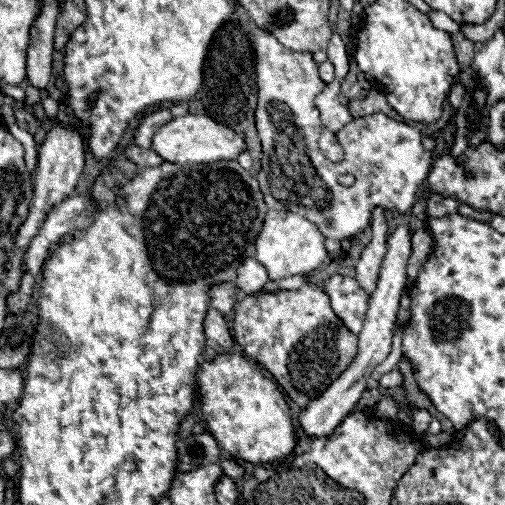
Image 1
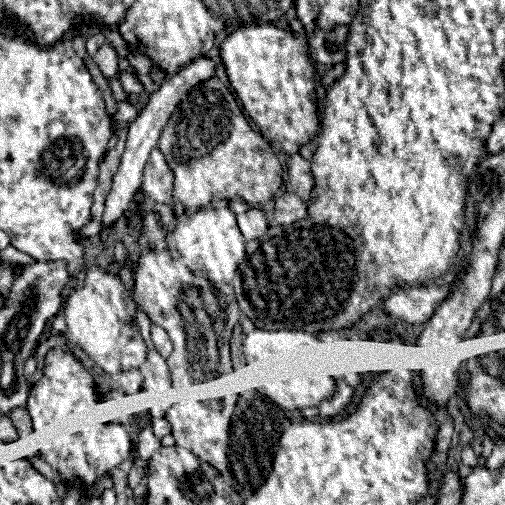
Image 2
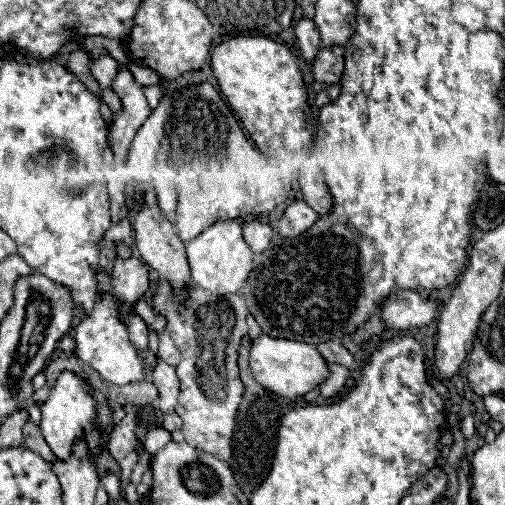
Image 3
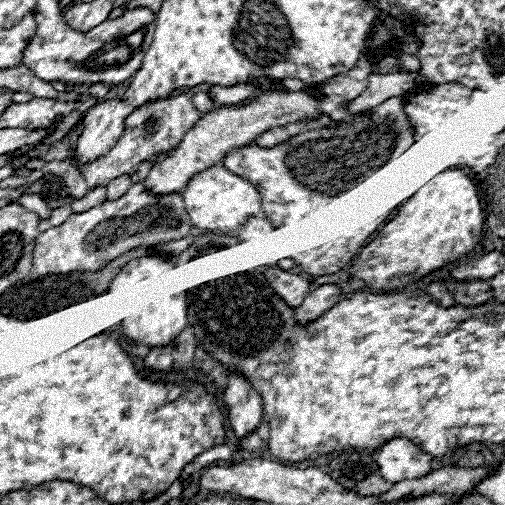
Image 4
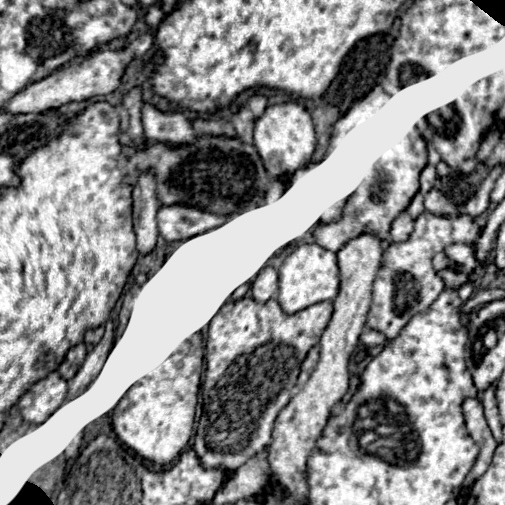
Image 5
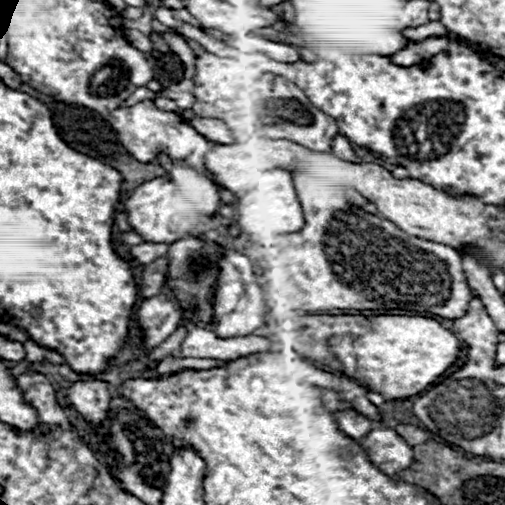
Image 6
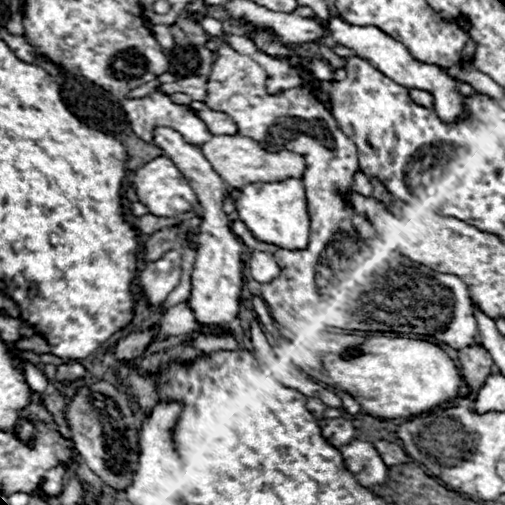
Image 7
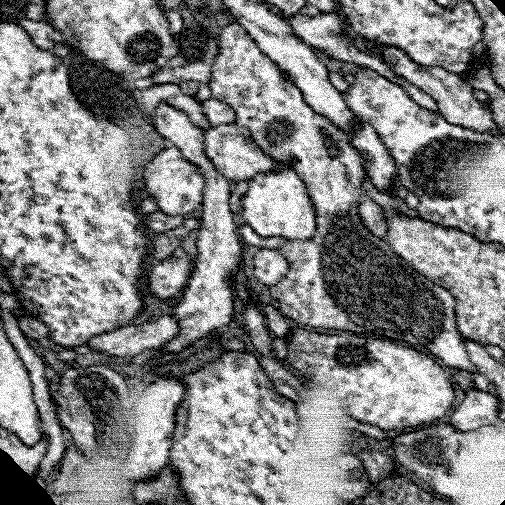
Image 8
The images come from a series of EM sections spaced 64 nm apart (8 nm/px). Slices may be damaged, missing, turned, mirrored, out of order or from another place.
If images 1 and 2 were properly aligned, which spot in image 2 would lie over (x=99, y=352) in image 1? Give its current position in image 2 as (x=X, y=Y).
(x=413, y=155)

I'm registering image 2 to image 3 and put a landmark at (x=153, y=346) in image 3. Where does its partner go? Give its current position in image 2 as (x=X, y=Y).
(x=145, y=336)

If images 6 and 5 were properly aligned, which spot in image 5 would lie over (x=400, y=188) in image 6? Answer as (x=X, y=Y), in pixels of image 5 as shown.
(x=325, y=406)

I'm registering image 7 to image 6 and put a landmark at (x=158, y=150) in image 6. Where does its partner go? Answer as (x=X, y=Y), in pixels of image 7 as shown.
(x=166, y=137)

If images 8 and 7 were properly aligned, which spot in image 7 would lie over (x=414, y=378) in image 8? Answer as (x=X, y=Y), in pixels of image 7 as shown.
(x=423, y=367)

